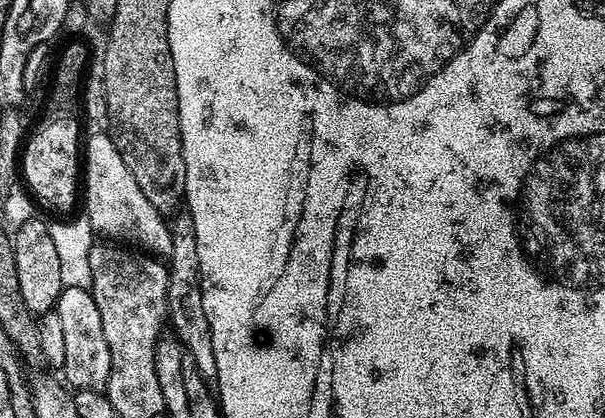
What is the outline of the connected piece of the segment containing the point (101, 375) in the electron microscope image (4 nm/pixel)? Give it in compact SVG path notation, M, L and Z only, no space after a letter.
M65 287L58 297L56 311L64 330L64 363L60 369L66 372L65 384L74 391L87 389L103 392L112 367L112 355L108 355L108 343L104 339L104 327L100 324L96 299L84 287Z

